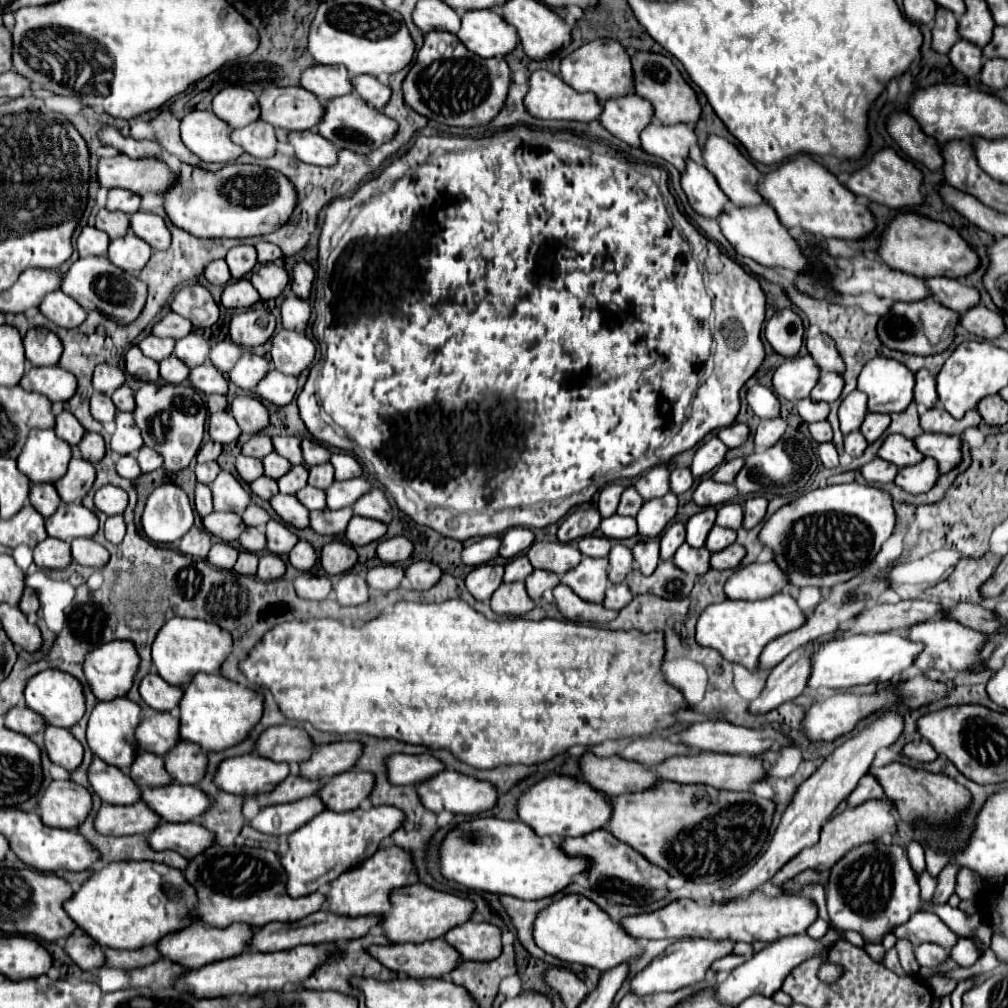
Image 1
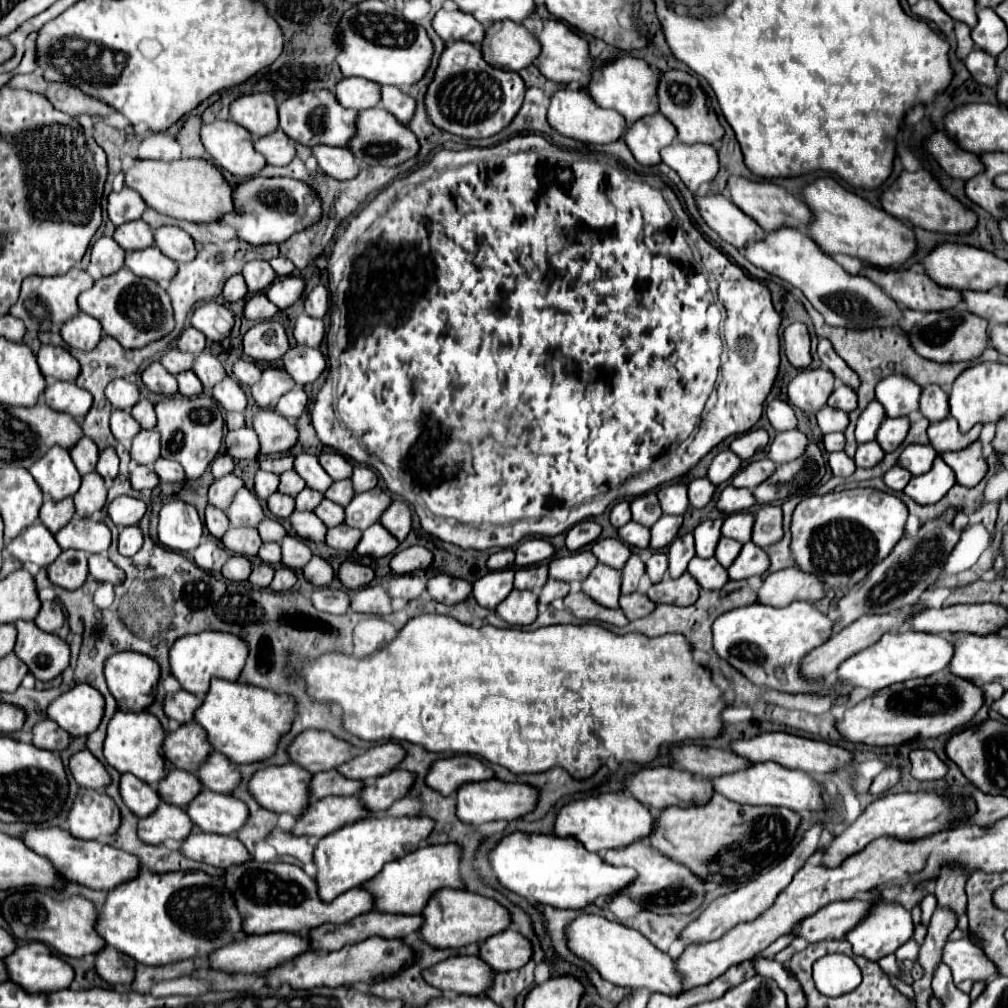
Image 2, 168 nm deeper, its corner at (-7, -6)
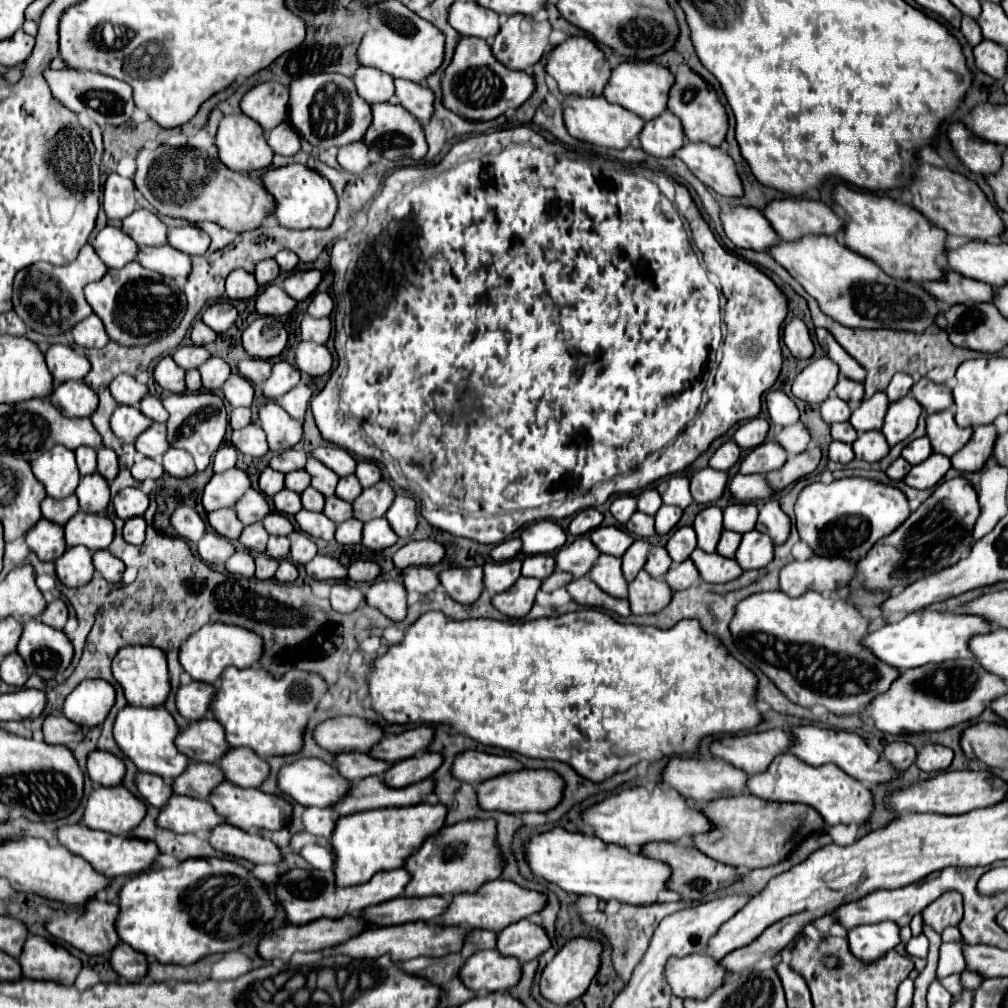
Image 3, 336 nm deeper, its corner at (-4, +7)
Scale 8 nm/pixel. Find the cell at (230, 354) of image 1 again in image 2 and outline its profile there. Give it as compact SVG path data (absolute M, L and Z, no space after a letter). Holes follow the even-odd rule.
M237 359L231 371L233 377L243 385L253 385L261 377L261 369L253 361L245 361L245 359Z

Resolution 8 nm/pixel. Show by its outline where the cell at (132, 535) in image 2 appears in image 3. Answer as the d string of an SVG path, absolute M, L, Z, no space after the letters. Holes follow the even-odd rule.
M142 516L126 520L124 526L124 540L130 544L142 544L146 536L146 520Z

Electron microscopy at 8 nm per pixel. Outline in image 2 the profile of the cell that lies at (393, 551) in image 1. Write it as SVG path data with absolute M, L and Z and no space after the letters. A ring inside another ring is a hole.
M407 547L407 549L401 549L397 551L393 557L391 557L391 571L395 575L405 575L405 573L413 573L413 571L419 571L419 569L427 569L431 565L431 551L425 549L425 547Z

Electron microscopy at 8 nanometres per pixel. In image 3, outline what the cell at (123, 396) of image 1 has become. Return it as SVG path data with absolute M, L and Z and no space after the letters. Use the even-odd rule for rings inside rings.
M146 396L142 402L140 402L140 412L144 416L148 416L150 420L154 422L166 422L168 420L168 412L166 408L162 406L162 402L154 396Z

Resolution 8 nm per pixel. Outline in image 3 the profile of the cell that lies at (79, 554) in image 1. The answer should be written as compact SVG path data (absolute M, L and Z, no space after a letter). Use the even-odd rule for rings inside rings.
M100 550L94 552L94 568L110 582L110 584L120 584L122 574L124 574L124 562L118 560L116 556L112 556L108 550Z

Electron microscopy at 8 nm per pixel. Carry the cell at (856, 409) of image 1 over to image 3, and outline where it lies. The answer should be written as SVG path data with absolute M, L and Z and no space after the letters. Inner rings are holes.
M876 392L872 398L862 400L862 404L852 412L850 424L854 426L856 432L880 430L884 424L888 406L890 406L890 400L888 400L886 392Z

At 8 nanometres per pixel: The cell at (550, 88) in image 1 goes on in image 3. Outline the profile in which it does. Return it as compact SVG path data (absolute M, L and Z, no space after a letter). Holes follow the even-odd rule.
M568 96L566 108L564 108L564 122L566 122L570 136L574 136L576 140L582 140L594 146L616 148L616 150L624 150L626 146L630 146L632 140L638 138L638 134L642 132L642 124L644 124L642 118L638 118L636 114L632 114L630 110L618 104L610 104L604 96L600 98Z

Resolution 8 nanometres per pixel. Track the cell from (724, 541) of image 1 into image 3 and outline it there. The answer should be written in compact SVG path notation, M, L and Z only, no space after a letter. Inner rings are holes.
M724 530L722 532L722 538L718 542L718 554L720 556L726 556L726 558L734 558L734 552L738 550L738 544L740 544L740 534L738 532L730 532L730 530Z

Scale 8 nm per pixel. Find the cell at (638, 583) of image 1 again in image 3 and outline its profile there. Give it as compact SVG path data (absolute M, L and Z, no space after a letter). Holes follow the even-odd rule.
M684 560L682 564L674 564L666 574L666 582L674 592L676 590L686 590L692 584L696 584L698 580L700 580L700 572L696 570L692 560Z

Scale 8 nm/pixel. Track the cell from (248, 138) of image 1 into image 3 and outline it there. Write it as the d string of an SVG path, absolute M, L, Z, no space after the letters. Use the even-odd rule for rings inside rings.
M290 122L278 124L274 130L270 130L270 132L266 134L266 138L268 138L270 148L272 148L276 154L294 156L294 154L300 150L300 136L298 136L298 132L292 128Z

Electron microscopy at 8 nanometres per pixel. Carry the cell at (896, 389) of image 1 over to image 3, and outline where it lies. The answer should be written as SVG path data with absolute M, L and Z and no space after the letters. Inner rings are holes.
M898 374L898 376L894 376L892 382L890 382L888 388L886 388L886 394L888 394L890 402L896 402L896 400L900 400L902 396L906 396L906 394L910 392L912 384L914 384L912 376L906 376L906 374Z

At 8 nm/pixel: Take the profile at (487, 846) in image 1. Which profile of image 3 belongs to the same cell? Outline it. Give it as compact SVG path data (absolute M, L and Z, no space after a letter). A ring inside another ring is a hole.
M552 828L538 834L526 846L526 860L538 878L544 878L572 894L592 894L600 900L620 900L632 906L652 906L670 880L670 866L648 858L642 852L630 852L618 844L606 844L596 836Z

